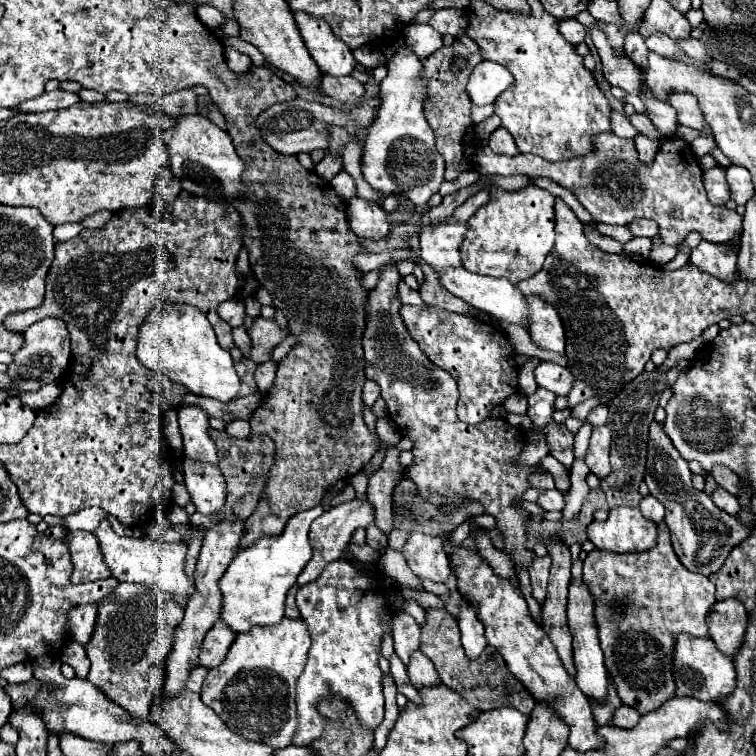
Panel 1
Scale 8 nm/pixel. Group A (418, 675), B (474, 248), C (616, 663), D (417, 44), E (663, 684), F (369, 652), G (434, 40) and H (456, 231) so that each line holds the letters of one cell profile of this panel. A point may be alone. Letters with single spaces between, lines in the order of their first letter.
A
B
C E
D G
F
H

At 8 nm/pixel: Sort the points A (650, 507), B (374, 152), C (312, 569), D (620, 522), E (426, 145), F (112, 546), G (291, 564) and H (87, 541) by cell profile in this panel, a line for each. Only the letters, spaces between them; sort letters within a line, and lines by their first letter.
A
B E
C
D
F
G
H

